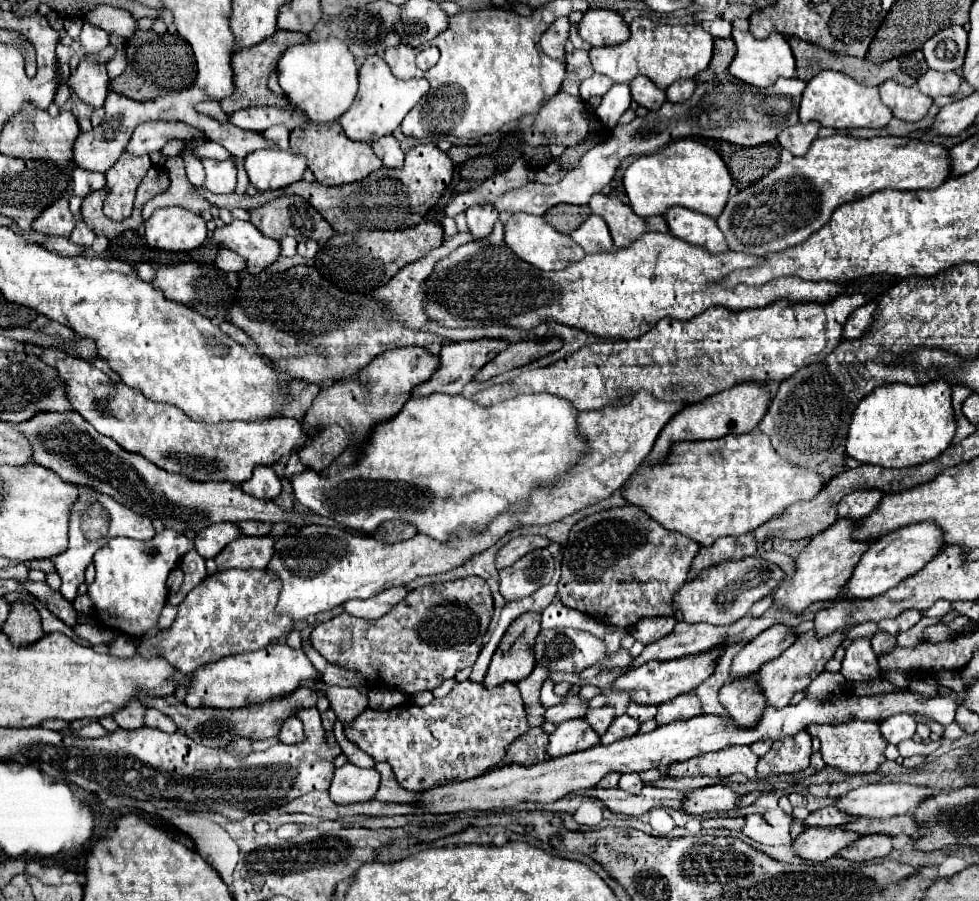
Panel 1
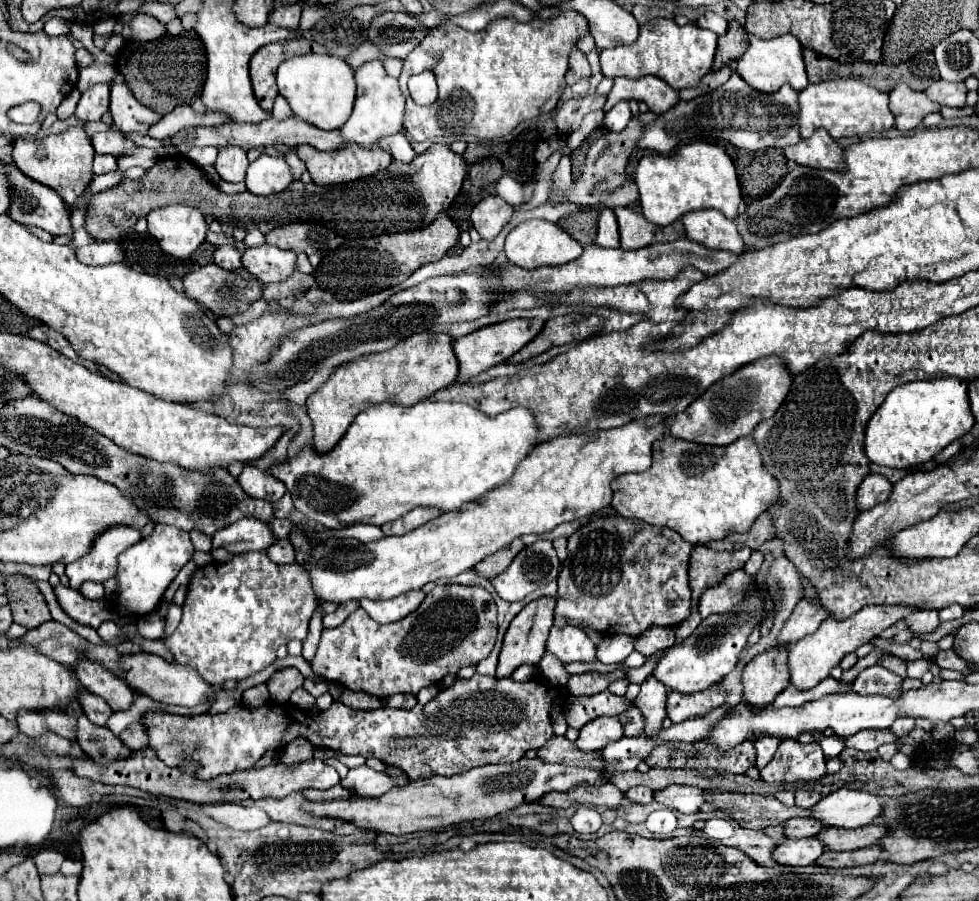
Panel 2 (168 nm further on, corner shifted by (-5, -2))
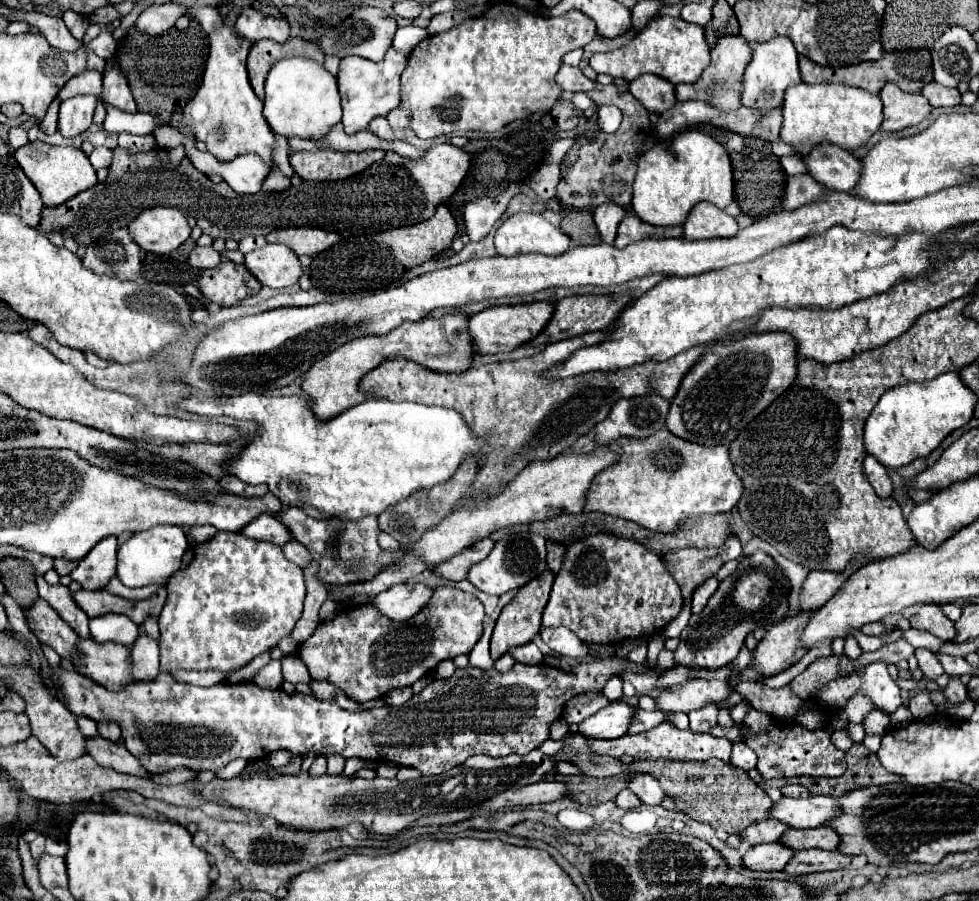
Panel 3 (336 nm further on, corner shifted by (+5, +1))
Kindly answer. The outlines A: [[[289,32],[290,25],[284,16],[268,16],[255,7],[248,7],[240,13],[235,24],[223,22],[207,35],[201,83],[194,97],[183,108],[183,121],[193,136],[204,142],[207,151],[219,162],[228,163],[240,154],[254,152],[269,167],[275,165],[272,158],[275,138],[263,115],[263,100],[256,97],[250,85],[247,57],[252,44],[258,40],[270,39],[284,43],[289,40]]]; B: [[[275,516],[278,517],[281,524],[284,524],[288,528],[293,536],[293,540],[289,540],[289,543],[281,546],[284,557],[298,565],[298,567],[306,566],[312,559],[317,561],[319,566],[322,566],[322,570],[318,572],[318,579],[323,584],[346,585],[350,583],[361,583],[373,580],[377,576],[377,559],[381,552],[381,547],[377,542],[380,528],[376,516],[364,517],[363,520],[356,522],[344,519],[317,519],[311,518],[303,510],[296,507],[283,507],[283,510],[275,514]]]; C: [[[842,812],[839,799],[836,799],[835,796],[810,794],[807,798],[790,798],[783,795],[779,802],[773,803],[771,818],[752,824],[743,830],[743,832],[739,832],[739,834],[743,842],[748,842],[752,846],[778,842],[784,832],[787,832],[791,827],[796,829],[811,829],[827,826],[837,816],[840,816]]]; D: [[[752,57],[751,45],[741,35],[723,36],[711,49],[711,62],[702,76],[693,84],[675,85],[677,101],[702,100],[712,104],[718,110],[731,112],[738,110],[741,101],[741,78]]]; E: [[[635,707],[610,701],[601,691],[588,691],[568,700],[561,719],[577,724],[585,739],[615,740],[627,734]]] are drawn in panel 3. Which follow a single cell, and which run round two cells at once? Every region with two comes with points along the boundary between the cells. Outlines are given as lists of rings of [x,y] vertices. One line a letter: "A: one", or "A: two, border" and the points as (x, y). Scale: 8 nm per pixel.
A: two, border (234, 24), (235, 29), (242, 36), (253, 42)
B: two, border (293, 540), (299, 541), (312, 558)
C: two, border (771, 817), (781, 821), (791, 826)
D: one
E: two, border (612, 703), (601, 707), (585, 718), (579, 725)

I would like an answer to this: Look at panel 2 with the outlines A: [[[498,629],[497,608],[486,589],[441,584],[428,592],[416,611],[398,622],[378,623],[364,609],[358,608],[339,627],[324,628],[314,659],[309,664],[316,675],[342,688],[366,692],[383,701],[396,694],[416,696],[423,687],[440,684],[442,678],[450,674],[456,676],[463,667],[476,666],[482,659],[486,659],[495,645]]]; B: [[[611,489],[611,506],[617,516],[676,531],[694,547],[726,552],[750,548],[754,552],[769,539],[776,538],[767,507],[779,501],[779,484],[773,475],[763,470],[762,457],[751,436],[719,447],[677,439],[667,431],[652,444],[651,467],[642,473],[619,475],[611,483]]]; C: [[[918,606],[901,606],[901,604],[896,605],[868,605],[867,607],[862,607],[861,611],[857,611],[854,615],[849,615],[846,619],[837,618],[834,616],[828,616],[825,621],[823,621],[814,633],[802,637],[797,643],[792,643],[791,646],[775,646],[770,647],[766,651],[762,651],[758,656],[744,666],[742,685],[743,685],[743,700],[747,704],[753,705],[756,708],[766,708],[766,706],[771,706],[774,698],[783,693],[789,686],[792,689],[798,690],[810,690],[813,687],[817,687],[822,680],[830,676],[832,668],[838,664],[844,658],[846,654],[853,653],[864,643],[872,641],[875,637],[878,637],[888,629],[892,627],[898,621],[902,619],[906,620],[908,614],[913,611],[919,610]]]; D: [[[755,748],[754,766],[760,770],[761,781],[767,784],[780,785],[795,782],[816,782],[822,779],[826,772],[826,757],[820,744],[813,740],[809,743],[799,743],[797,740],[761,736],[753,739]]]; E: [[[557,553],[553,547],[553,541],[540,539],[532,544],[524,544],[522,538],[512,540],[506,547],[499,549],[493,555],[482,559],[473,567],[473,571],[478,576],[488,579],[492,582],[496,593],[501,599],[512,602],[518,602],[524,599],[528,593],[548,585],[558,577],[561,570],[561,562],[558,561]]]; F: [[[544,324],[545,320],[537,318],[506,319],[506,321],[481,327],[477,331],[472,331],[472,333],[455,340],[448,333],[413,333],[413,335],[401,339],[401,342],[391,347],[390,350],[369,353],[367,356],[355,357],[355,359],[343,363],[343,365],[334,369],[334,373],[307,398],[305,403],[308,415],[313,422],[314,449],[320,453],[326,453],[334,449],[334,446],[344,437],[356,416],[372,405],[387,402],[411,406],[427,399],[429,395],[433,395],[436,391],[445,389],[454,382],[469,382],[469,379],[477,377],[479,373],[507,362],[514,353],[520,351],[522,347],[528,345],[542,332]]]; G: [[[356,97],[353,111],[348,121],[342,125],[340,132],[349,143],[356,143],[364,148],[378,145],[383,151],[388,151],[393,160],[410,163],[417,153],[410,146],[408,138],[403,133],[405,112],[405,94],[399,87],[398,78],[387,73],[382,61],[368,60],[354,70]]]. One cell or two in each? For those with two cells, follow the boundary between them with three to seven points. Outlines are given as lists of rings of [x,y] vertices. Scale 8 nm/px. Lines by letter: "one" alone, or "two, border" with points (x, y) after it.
A: one
B: two, border (766, 512), (762, 512), (746, 530), (728, 534), (717, 540), (709, 540), (703, 545)
C: two, border (790, 646), (788, 649), (787, 665), (791, 685)
D: two, border (782, 739), (778, 743), (773, 757), (760, 770)
E: two, border (525, 544), (509, 564), (489, 580)
F: two, border (454, 340), (452, 347), (458, 363), (457, 381)
G: two, border (402, 132), (394, 132), (383, 136), (376, 142), (377, 144)

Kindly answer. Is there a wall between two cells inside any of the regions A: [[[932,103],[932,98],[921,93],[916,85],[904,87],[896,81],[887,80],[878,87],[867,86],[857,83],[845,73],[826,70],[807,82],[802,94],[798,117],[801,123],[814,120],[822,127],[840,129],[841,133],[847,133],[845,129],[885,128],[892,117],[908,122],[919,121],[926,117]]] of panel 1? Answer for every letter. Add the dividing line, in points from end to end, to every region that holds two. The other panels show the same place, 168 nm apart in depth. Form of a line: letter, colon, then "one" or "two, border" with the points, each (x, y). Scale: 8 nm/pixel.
A: two, border (878, 87), (880, 100), (893, 116)

